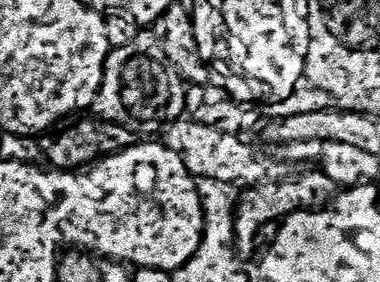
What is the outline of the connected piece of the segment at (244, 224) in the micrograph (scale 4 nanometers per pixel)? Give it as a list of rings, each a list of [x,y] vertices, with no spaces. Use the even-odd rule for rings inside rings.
[[[307,168],[304,174],[292,176],[283,182],[260,182],[257,186],[248,186],[238,195],[235,203],[235,251],[240,259],[247,257],[255,250],[255,241],[259,238],[259,229],[270,222],[282,223],[284,218],[302,210],[321,210],[337,197],[337,187],[325,172],[318,168]]]

